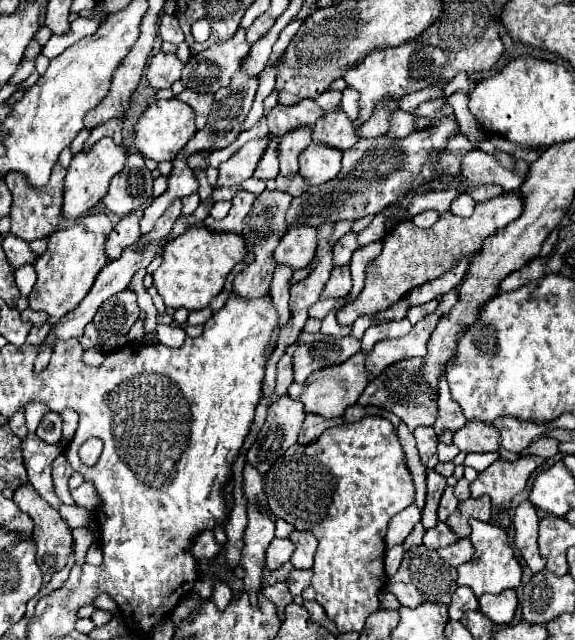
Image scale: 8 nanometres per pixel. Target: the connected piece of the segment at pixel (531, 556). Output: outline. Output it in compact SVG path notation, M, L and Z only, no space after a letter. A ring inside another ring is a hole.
M522 502L516 508L514 514L514 530L516 530L516 538L514 544L520 550L522 558L526 560L526 564L530 566L530 570L536 574L540 570L544 570L546 562L538 552L538 514L536 508L530 502Z

